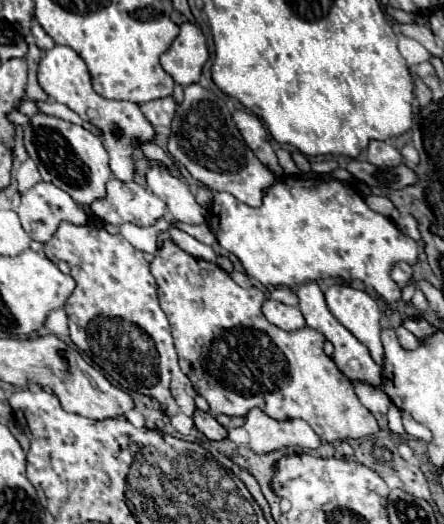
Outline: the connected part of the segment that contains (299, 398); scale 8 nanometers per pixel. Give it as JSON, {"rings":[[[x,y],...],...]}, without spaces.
{"rings":[[[165,241],[151,263],[151,273],[157,281],[157,295],[163,313],[167,315],[183,373],[191,379],[195,391],[209,401],[211,411],[245,417],[251,407],[261,407],[273,419],[305,419],[323,441],[361,439],[375,435],[379,425],[367,411],[353,389],[353,383],[335,367],[333,359],[323,351],[323,335],[311,327],[299,331],[283,331],[269,323],[261,313],[265,293],[257,287],[239,287],[217,263],[197,259],[173,241]]]}

